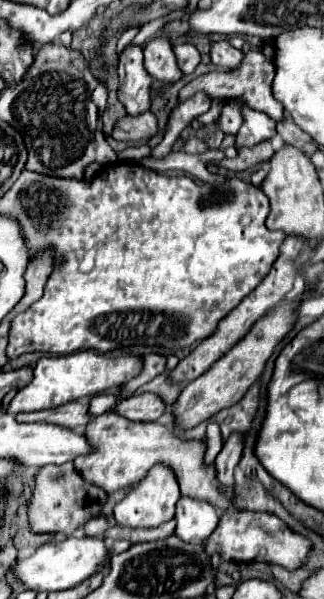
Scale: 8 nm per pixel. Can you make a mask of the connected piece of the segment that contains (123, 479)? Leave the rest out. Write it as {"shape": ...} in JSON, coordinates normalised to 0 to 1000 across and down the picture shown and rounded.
{"shape":[[[324,688],[287,698],[262,718],[262,728],[269,735],[281,735],[281,741],[293,741],[293,755],[281,761],[244,761],[225,778],[256,795],[256,801],[318,815],[330,825],[429,808],[460,781],[497,771],[528,778],[552,795],[559,828],[639,835],[664,841],[676,855],[694,855],[719,845],[725,825],[694,818],[670,805],[664,775],[633,771],[639,735],[571,735],[540,728],[515,711],[497,711],[485,705],[410,705],[361,688]]]}

